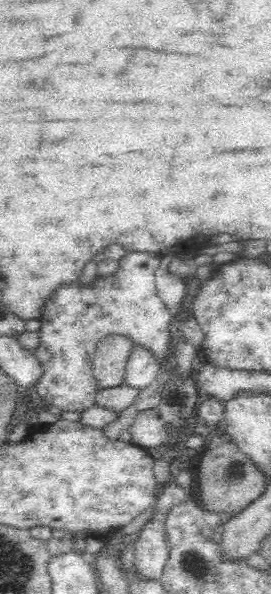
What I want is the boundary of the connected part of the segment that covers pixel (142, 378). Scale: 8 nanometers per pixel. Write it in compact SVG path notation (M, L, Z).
M133 345L126 363L124 383L142 390L156 380L159 371L157 360L149 350Z

